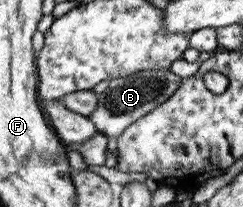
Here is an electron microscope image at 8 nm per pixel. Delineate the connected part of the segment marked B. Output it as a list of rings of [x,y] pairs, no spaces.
[[[170,68],[161,70],[142,70],[135,74],[115,78],[104,92],[97,93],[98,105],[89,118],[96,121],[97,130],[108,138],[118,138],[124,130],[145,116],[145,113],[164,103],[177,92],[182,78],[175,75]]]

